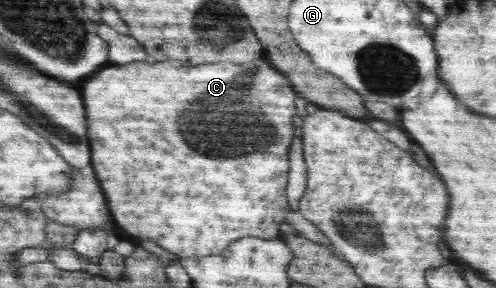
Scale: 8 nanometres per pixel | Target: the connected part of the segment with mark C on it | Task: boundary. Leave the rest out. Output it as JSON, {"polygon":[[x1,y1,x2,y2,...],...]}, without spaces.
{"polygon":[[266,58,251,60,240,66,230,64,230,62,188,66,178,60,154,63,136,61,121,65,110,63,108,66,110,68,100,69,94,73,94,76,90,75,90,80,86,80,84,84,82,94,84,94,83,103,86,120,88,120,88,140,91,150,89,169,96,181,100,180,98,184,105,195,112,219,123,231,142,241,150,240,164,250,186,258,218,254,224,248,228,248,232,240,240,240,246,236,262,236,265,240,278,239,282,236,279,226,287,219,284,216,284,210,288,210,289,206,286,200,288,148,290,148,294,130,292,117,297,110,294,105,297,93,288,77,272,67]]}

